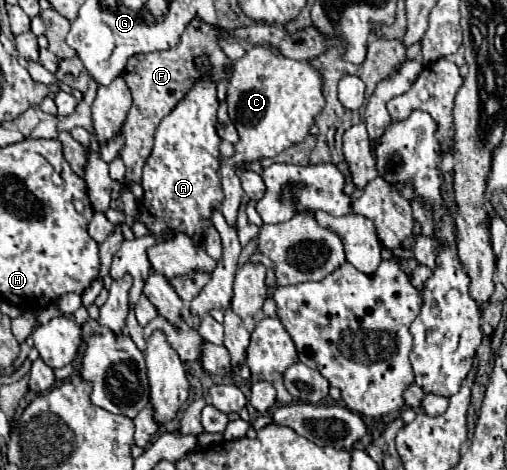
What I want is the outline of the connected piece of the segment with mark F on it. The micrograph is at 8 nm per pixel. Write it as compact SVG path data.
M191 20L189 26L185 28L185 32L181 34L177 46L173 46L169 50L137 54L137 56L129 58L129 62L125 66L125 80L133 94L133 106L123 124L125 148L121 152L121 160L127 168L123 188L131 188L131 184L141 184L141 170L153 150L153 134L155 134L157 126L177 106L181 96L185 96L185 92L189 90L189 84L193 84L193 76L197 76L197 68L195 68L193 60L199 54L211 56L211 68L213 68L215 80L219 80L223 76L223 66L231 64L231 60L221 52L219 44L217 44L219 34L221 32L217 28L211 28L209 24L205 24L201 20Z

